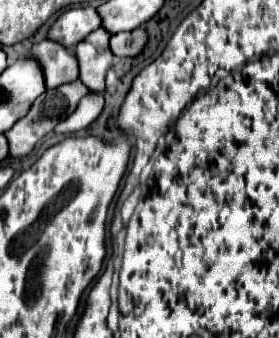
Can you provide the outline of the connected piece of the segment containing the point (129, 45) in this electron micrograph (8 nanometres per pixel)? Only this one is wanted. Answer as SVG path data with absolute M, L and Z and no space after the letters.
M142 27L128 31L128 33L116 33L110 37L110 49L118 57L132 57L138 55L146 45L146 31Z

